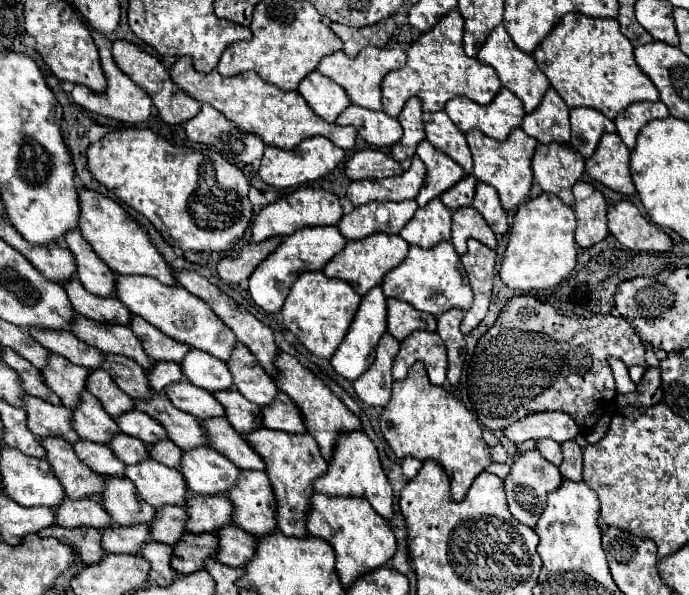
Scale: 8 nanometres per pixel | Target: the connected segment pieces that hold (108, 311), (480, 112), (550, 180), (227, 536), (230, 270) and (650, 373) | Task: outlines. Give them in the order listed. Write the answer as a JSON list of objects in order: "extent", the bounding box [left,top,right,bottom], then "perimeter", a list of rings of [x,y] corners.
[{"extent":[64,276,130,324],"perimeter":[[[76,276],[64,282],[64,290],[70,298],[72,308],[86,318],[94,318],[96,322],[104,322],[104,324],[128,324],[130,322],[130,312],[116,296],[108,296],[108,298],[94,296],[80,284]]]},{"extent":[444,88,526,140],"perimeter":[[[502,88],[488,106],[480,106],[466,96],[458,96],[452,98],[444,110],[462,132],[476,128],[494,140],[506,140],[510,130],[518,128],[526,114],[520,106],[520,98],[506,88]]]},{"extent":[532,144,584,206],"perimeter":[[[538,144],[534,158],[532,158],[532,172],[534,172],[534,182],[550,194],[556,194],[564,204],[574,206],[574,196],[572,196],[572,186],[582,178],[584,174],[584,158],[572,150],[570,144]]]},{"extent":[216,524,256,568],"perimeter":[[[230,524],[220,528],[218,536],[218,550],[216,550],[216,560],[226,564],[226,566],[234,566],[234,568],[242,568],[252,556],[254,556],[254,548],[256,548],[256,538],[244,530],[240,530],[238,526]]]},{"extent":[218,238,282,284],"perimeter":[[[268,238],[260,244],[246,244],[238,258],[222,258],[218,262],[218,274],[224,282],[228,284],[238,284],[246,278],[250,278],[250,274],[256,270],[256,266],[268,256],[272,254],[278,246],[280,246],[282,238]]]},{"extent":[616,368,662,408],"perimeter":[[[646,368],[636,392],[632,394],[622,394],[616,398],[620,406],[632,404],[636,408],[642,406],[652,406],[662,400],[662,380],[660,380],[660,370],[658,368]]]}]

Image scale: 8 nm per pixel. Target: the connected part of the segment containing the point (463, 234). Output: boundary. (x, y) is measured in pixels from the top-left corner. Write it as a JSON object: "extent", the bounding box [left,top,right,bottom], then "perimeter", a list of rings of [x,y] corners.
{"extent":[452,208,496,256],"perimeter":[[[460,208],[452,214],[452,244],[456,252],[462,256],[466,252],[466,240],[476,238],[488,248],[496,248],[496,236],[490,230],[490,226],[484,222],[478,210]]]}

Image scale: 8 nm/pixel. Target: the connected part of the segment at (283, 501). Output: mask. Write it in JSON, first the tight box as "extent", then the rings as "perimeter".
{"extent":[244,428,326,536],"perimeter":[[[256,428],[250,434],[244,434],[244,440],[254,448],[254,452],[264,460],[266,474],[270,478],[274,496],[276,496],[276,522],[286,536],[306,536],[306,514],[310,508],[312,482],[314,478],[326,472],[326,460],[320,456],[316,440],[304,434],[288,434],[268,428]]]}

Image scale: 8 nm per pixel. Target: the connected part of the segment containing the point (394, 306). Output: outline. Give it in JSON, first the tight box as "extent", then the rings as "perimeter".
{"extent":[388,300,436,342],"perimeter":[[[388,300],[388,332],[400,342],[414,330],[436,332],[436,318],[432,314],[420,312],[404,302]]]}

